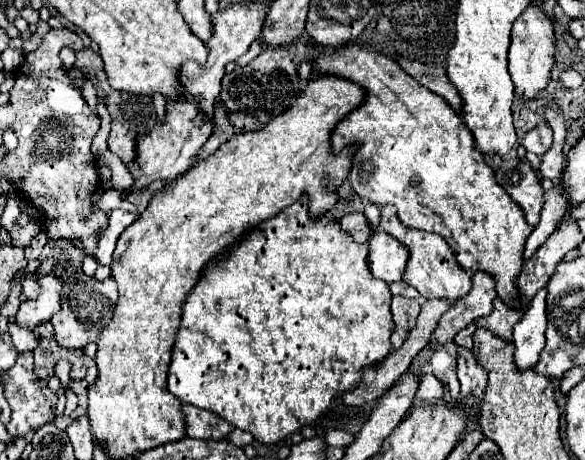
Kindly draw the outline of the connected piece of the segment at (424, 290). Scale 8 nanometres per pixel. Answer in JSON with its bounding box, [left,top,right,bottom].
[379,206,471,300]

